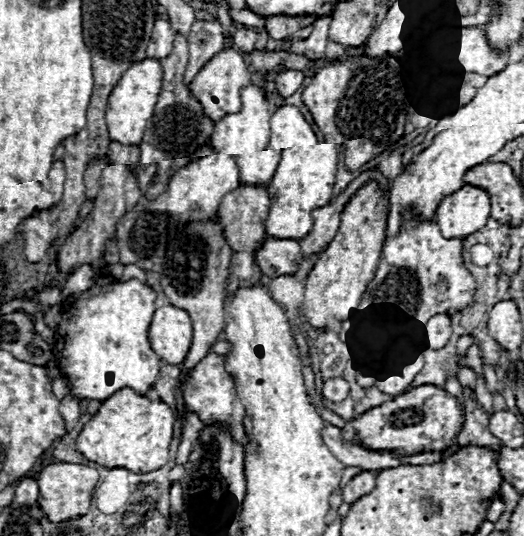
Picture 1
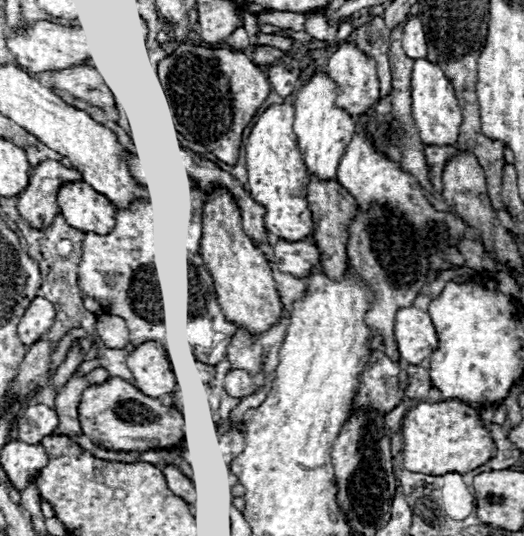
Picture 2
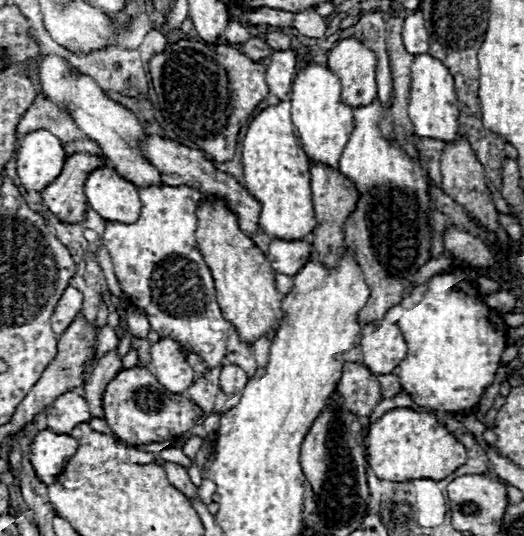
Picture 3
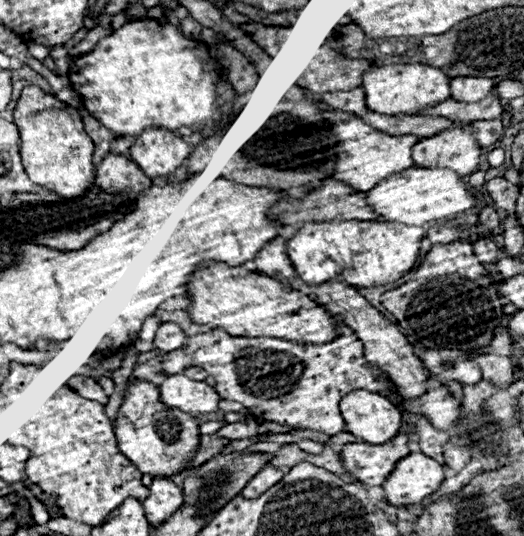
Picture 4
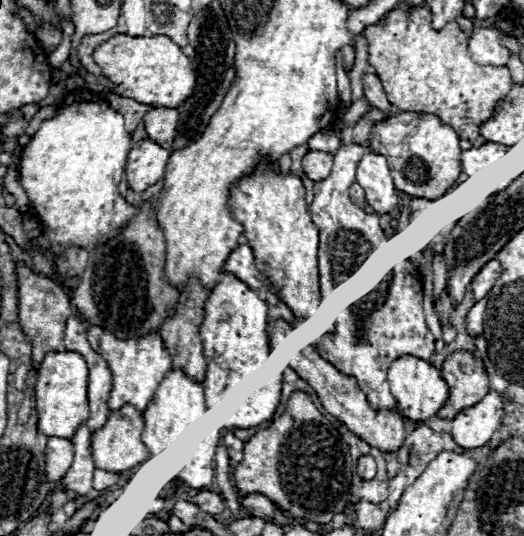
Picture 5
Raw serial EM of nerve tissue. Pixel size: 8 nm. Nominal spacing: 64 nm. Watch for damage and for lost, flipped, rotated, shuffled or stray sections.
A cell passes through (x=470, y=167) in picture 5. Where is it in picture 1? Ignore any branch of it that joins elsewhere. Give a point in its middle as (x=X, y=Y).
(x=510, y=432)

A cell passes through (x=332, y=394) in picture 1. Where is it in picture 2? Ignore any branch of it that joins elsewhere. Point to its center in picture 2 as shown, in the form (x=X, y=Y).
(x=238, y=384)

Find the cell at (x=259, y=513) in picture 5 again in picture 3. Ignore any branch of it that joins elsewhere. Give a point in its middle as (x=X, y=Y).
(x=255, y=49)

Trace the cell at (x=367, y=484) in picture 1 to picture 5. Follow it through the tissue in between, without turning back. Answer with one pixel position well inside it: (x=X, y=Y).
(x=375, y=92)

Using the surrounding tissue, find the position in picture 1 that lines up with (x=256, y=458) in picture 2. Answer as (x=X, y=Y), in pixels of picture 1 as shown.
(x=318, y=462)

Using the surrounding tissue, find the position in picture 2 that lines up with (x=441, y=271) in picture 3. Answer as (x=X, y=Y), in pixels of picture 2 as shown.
(x=449, y=272)

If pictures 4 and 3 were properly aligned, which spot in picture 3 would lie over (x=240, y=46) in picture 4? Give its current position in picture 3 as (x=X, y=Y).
(x=481, y=231)

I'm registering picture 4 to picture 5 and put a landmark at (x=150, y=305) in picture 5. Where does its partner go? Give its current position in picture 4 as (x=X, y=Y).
(x=313, y=170)

